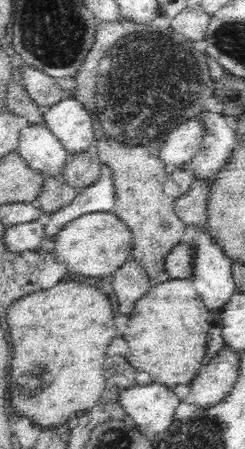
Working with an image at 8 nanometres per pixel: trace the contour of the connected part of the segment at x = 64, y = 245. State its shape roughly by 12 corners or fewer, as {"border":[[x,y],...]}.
{"border":[[114,212],[57,233],[55,258],[101,278],[130,261],[133,232]]}

